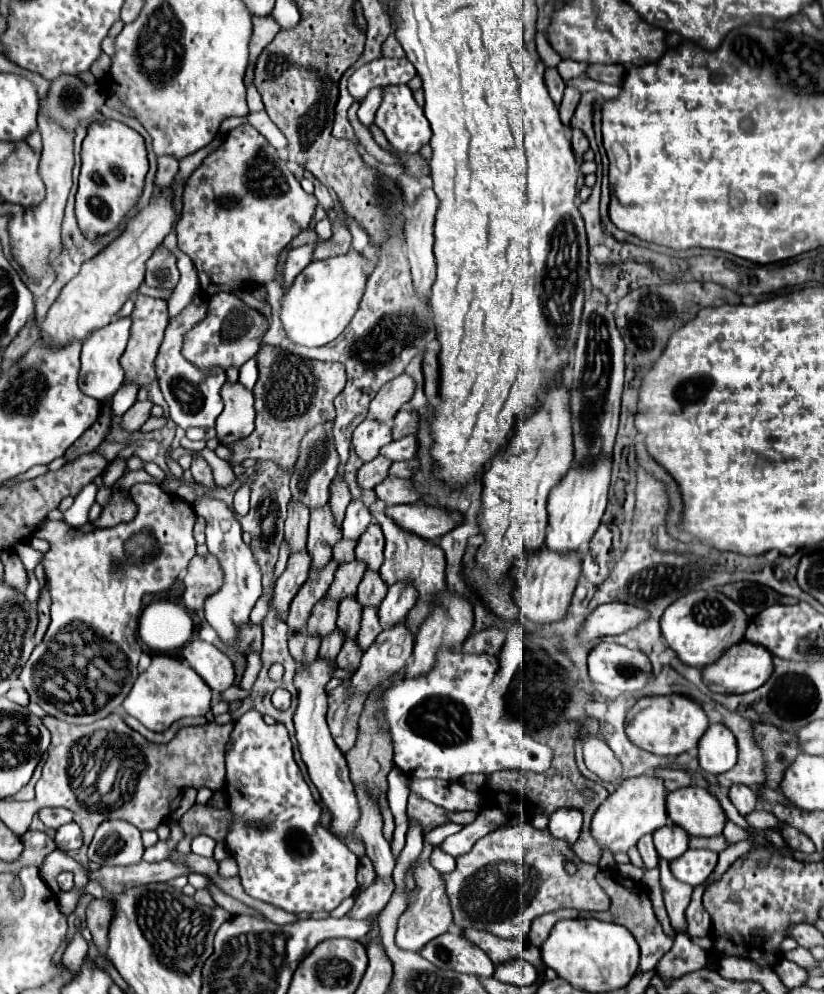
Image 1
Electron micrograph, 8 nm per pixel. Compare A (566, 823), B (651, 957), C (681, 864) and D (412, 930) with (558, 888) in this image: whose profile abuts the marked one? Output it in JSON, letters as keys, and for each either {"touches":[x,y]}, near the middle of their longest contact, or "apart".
{"A":{"touches":[558,839]},"B":{"touches":[595,877]},"C":"apart","D":{"touches":[448,899]}}

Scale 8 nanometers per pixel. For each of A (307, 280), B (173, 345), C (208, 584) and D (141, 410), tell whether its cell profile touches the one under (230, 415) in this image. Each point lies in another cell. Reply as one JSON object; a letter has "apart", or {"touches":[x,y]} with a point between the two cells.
{"A":"apart","B":{"touches":[223,404]},"C":"apart","D":"apart"}

